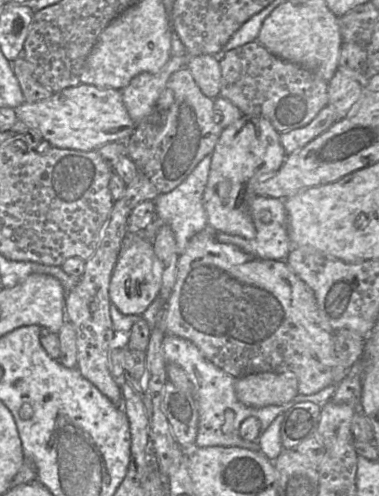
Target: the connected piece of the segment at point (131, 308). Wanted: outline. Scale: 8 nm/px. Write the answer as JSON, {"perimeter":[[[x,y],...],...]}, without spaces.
{"perimeter":[[[128,234],[110,280],[111,303],[125,315],[141,316],[159,296],[162,273],[163,264],[154,253],[153,243],[138,235]]]}

